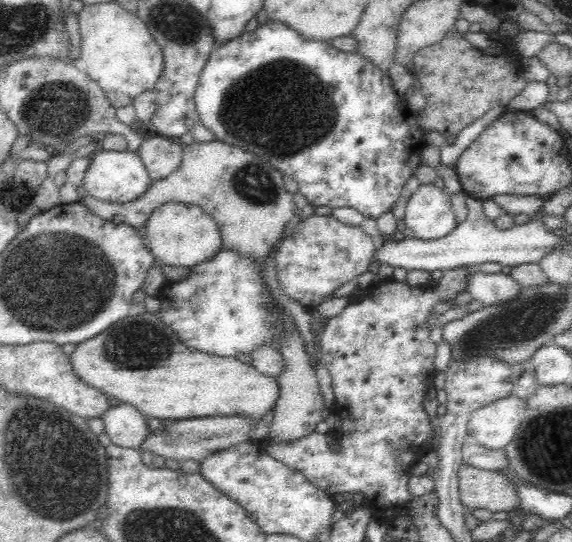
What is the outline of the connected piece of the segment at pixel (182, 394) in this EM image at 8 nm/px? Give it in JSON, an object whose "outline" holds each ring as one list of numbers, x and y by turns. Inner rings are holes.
{"outline":[[145,311,145,314,137,316,127,315,123,322,115,324,115,330,105,330,94,338,84,340,83,344,76,345,77,348,69,354,75,375,108,397,139,409,145,418,183,420,210,416,248,416,258,422,269,408,276,405,280,392,278,382,273,377,259,373,249,360,217,358,217,355,207,356,185,348,157,313]]}

